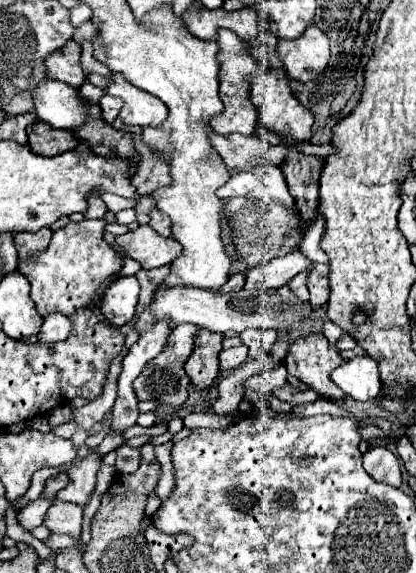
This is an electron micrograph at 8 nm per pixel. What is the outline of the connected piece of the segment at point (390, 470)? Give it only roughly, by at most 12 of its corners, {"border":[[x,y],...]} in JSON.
{"border":[[384,446],[364,452],[364,470],[378,482],[400,486],[400,462]]}

